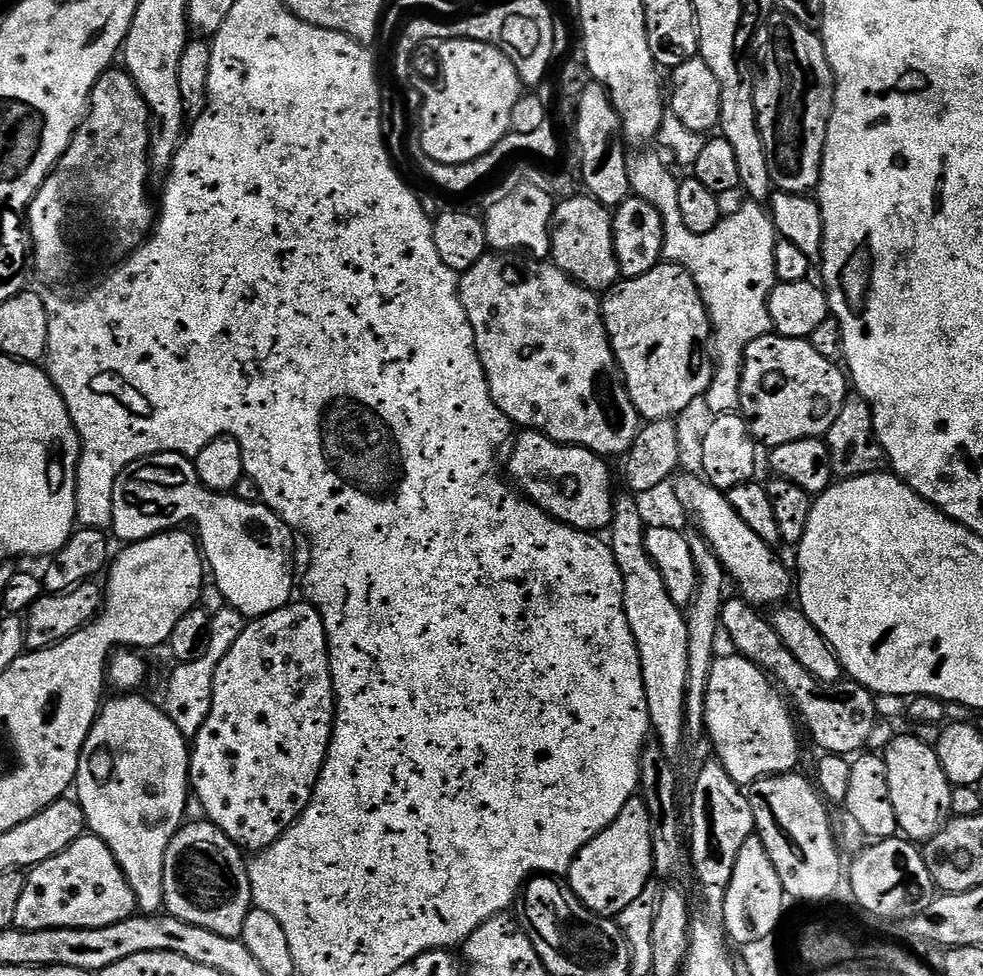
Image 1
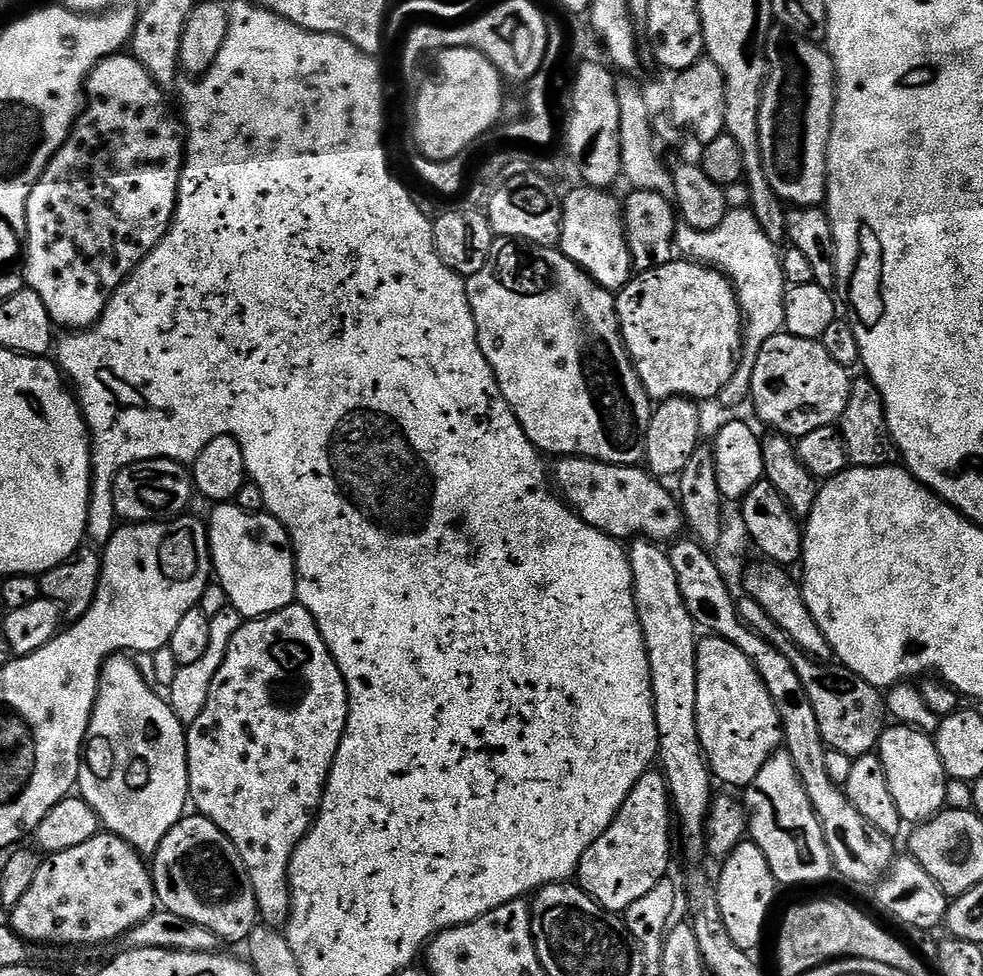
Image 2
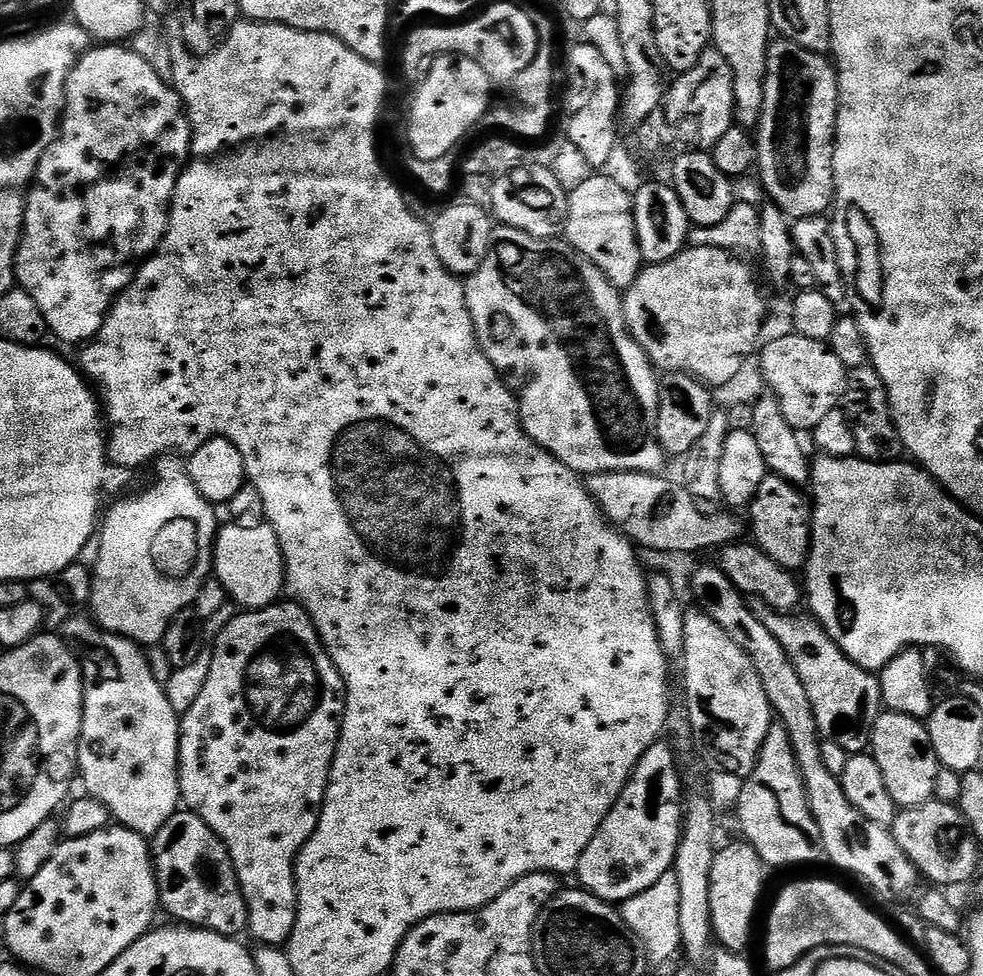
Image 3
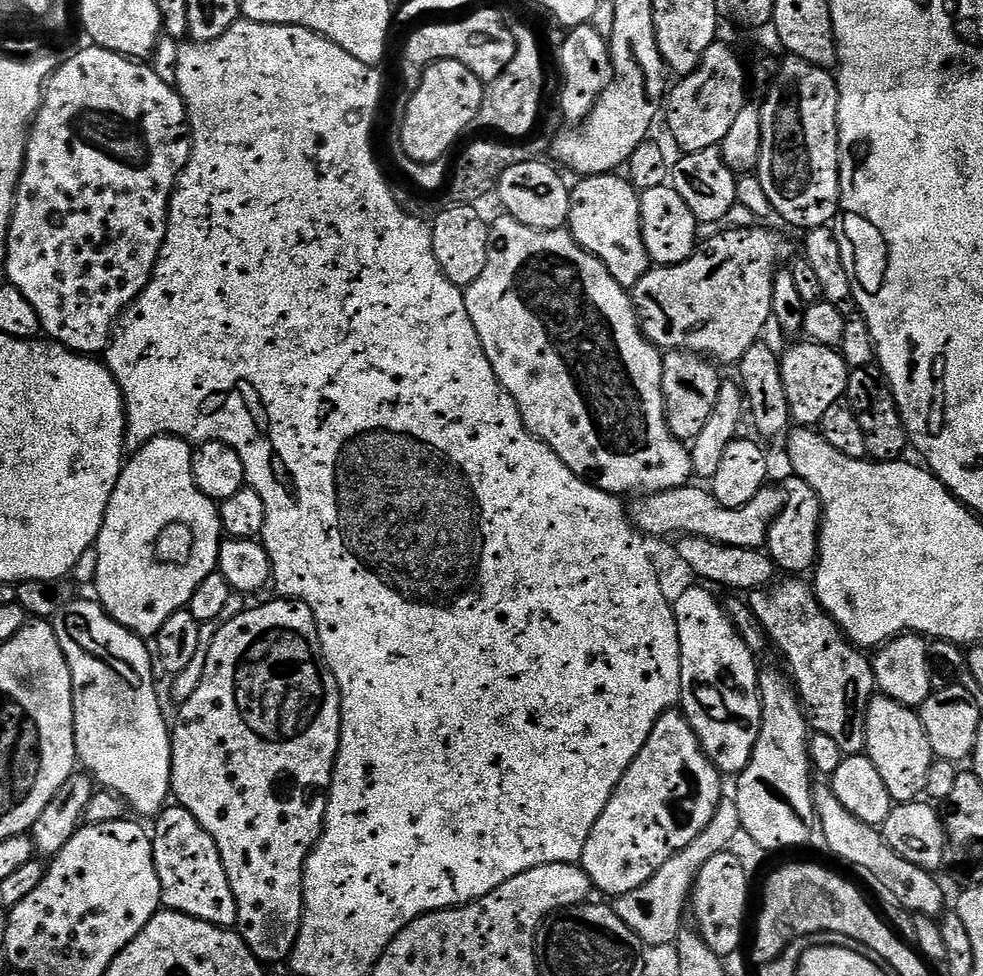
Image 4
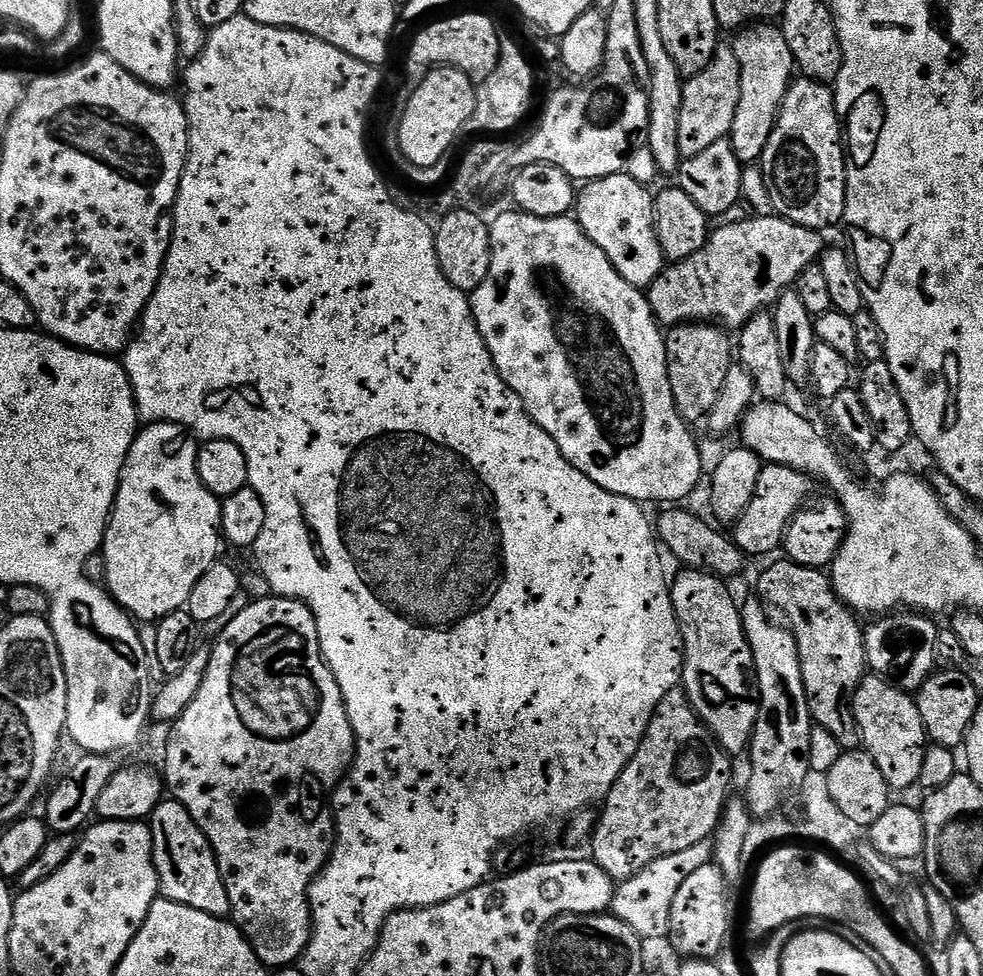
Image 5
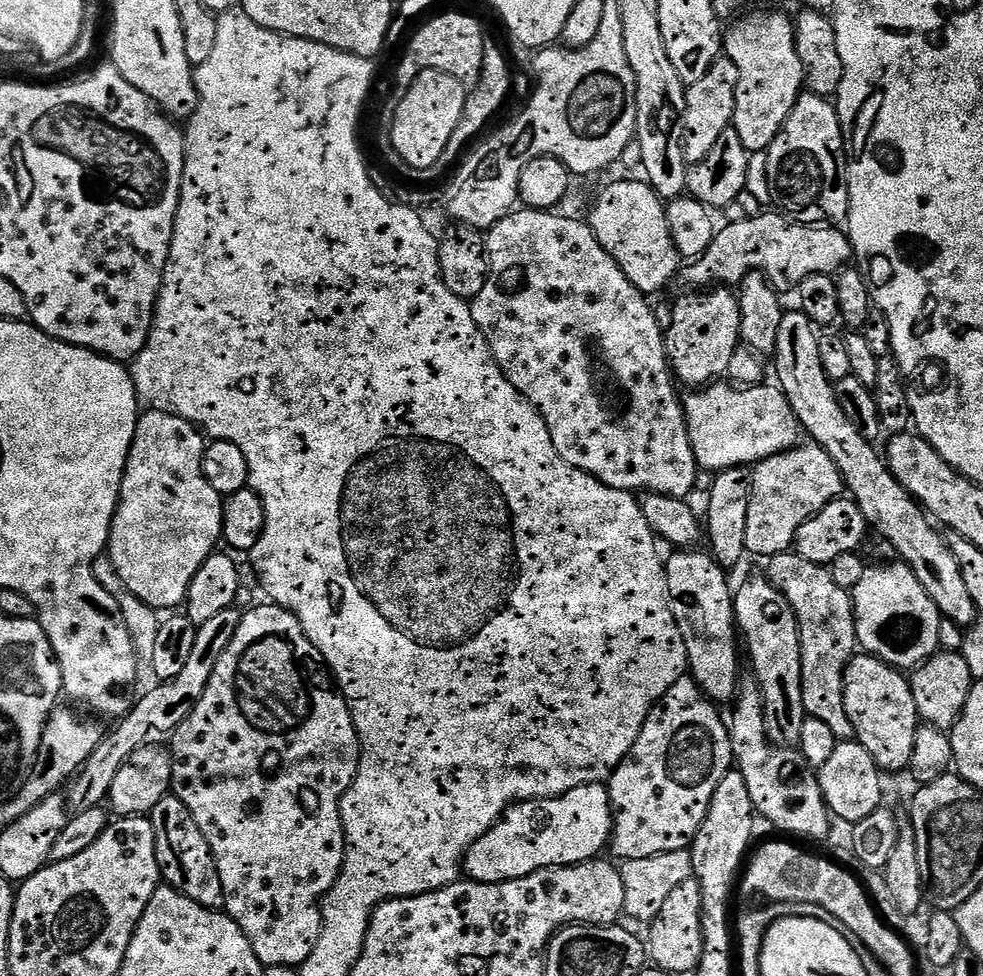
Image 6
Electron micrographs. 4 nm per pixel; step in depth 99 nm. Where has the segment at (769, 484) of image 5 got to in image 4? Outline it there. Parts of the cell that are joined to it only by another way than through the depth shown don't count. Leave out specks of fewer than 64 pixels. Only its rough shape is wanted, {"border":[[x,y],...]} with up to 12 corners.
{"border":[[766,486],[741,508],[707,487],[641,495],[630,519],[645,537],[701,536],[763,549],[784,505]]}

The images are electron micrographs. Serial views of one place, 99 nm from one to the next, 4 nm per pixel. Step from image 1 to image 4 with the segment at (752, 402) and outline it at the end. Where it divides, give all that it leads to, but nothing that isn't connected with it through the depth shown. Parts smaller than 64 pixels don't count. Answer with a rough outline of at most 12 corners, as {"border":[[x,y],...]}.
{"border":[[803,342],[780,356],[793,421],[819,425],[848,391],[836,348]]}

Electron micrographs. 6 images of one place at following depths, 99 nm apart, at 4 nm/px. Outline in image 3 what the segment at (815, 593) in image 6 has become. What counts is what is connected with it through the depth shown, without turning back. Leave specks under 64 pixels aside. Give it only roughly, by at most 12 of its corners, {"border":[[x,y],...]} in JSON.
{"border":[[747,597],[778,638],[823,739],[864,754],[880,677],[811,615]]}

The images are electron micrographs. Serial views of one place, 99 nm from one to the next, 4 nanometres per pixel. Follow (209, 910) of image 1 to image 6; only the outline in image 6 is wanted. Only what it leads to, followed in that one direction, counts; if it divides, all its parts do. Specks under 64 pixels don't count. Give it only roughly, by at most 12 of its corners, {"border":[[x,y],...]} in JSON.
{"border":[[169,794],[154,806],[163,883],[223,909],[224,891],[198,822]]}

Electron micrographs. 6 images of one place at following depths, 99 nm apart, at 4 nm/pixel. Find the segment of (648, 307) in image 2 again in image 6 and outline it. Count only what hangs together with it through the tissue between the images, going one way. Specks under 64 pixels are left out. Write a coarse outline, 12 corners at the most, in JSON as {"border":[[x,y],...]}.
{"border":[[772,212],[725,223],[692,290],[761,272],[784,290],[853,263],[839,227]]}

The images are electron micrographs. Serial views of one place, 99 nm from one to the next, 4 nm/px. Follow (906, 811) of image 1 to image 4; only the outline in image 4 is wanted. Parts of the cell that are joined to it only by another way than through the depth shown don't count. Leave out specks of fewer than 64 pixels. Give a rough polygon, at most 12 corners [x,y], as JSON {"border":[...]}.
{"border":[[883,694],[864,746],[892,801],[924,796],[934,757],[917,709]]}

